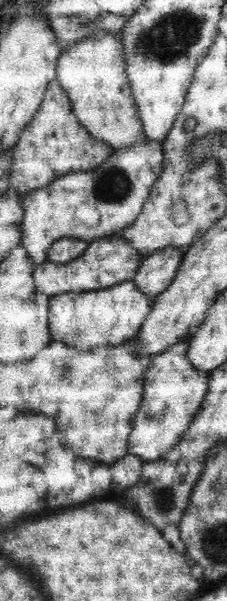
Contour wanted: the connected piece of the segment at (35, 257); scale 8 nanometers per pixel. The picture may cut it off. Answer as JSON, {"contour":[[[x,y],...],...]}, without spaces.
{"contour":[[[148,140],[110,150],[107,160],[93,170],[60,176],[46,187],[23,194],[21,245],[35,264],[41,264],[47,260],[47,251],[56,240],[76,238],[89,242],[121,233],[142,212],[162,168],[162,145]]]}

